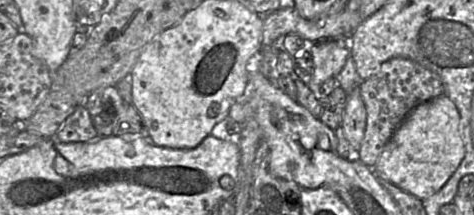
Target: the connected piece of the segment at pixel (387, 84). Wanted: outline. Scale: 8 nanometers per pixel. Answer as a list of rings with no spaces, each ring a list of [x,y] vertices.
[[[401,57],[382,63],[373,76],[361,82],[359,88],[367,116],[358,160],[369,168],[375,165],[384,146],[413,108],[444,94],[443,83],[437,74],[410,59]]]

